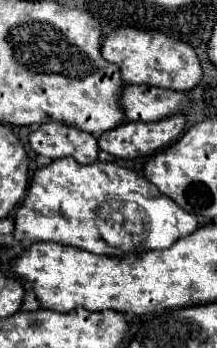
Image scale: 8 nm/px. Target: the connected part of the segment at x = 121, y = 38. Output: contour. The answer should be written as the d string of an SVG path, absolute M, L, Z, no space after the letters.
M119 27L107 35L101 43L101 55L121 71L121 79L133 85L153 85L161 89L187 91L201 79L201 65L195 49L183 41L177 41L165 33L149 33L131 27Z

